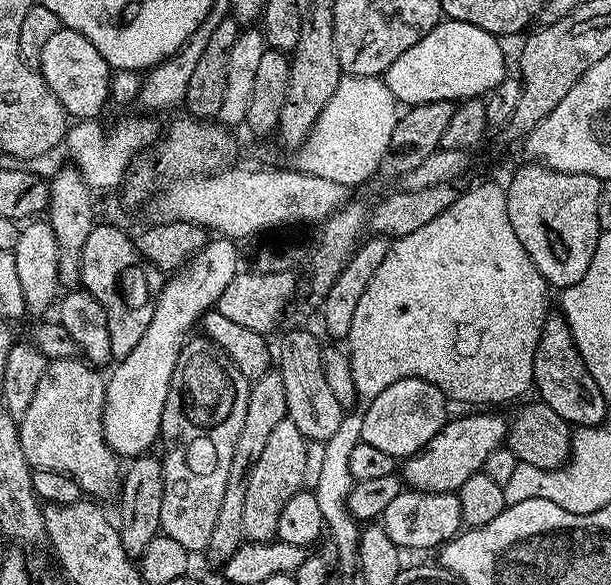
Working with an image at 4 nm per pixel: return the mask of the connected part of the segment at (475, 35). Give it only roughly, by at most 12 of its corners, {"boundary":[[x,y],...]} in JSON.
{"boundary":[[442,19],[383,74],[405,107],[481,99],[502,42]]}

